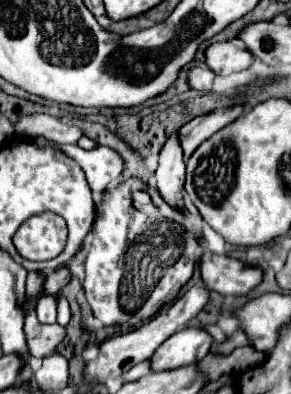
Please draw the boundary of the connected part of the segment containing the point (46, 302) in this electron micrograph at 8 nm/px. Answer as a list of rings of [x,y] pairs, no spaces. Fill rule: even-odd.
[[[55,293],[55,295],[47,295],[47,297],[41,297],[37,307],[35,307],[35,313],[37,313],[37,319],[41,323],[55,323],[55,317],[57,317],[57,299],[59,299],[61,293]]]

